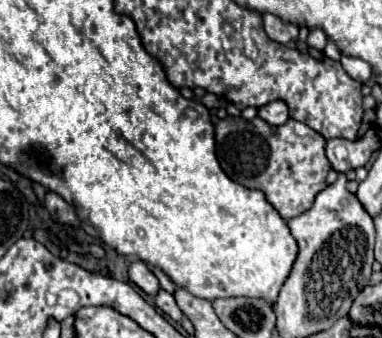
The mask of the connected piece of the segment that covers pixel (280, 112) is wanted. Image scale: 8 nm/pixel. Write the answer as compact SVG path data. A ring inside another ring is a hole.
M274 100L274 102L268 102L266 106L262 106L258 116L262 120L266 120L268 124L272 124L272 126L280 126L280 124L284 124L290 118L286 102L280 102L280 100Z

